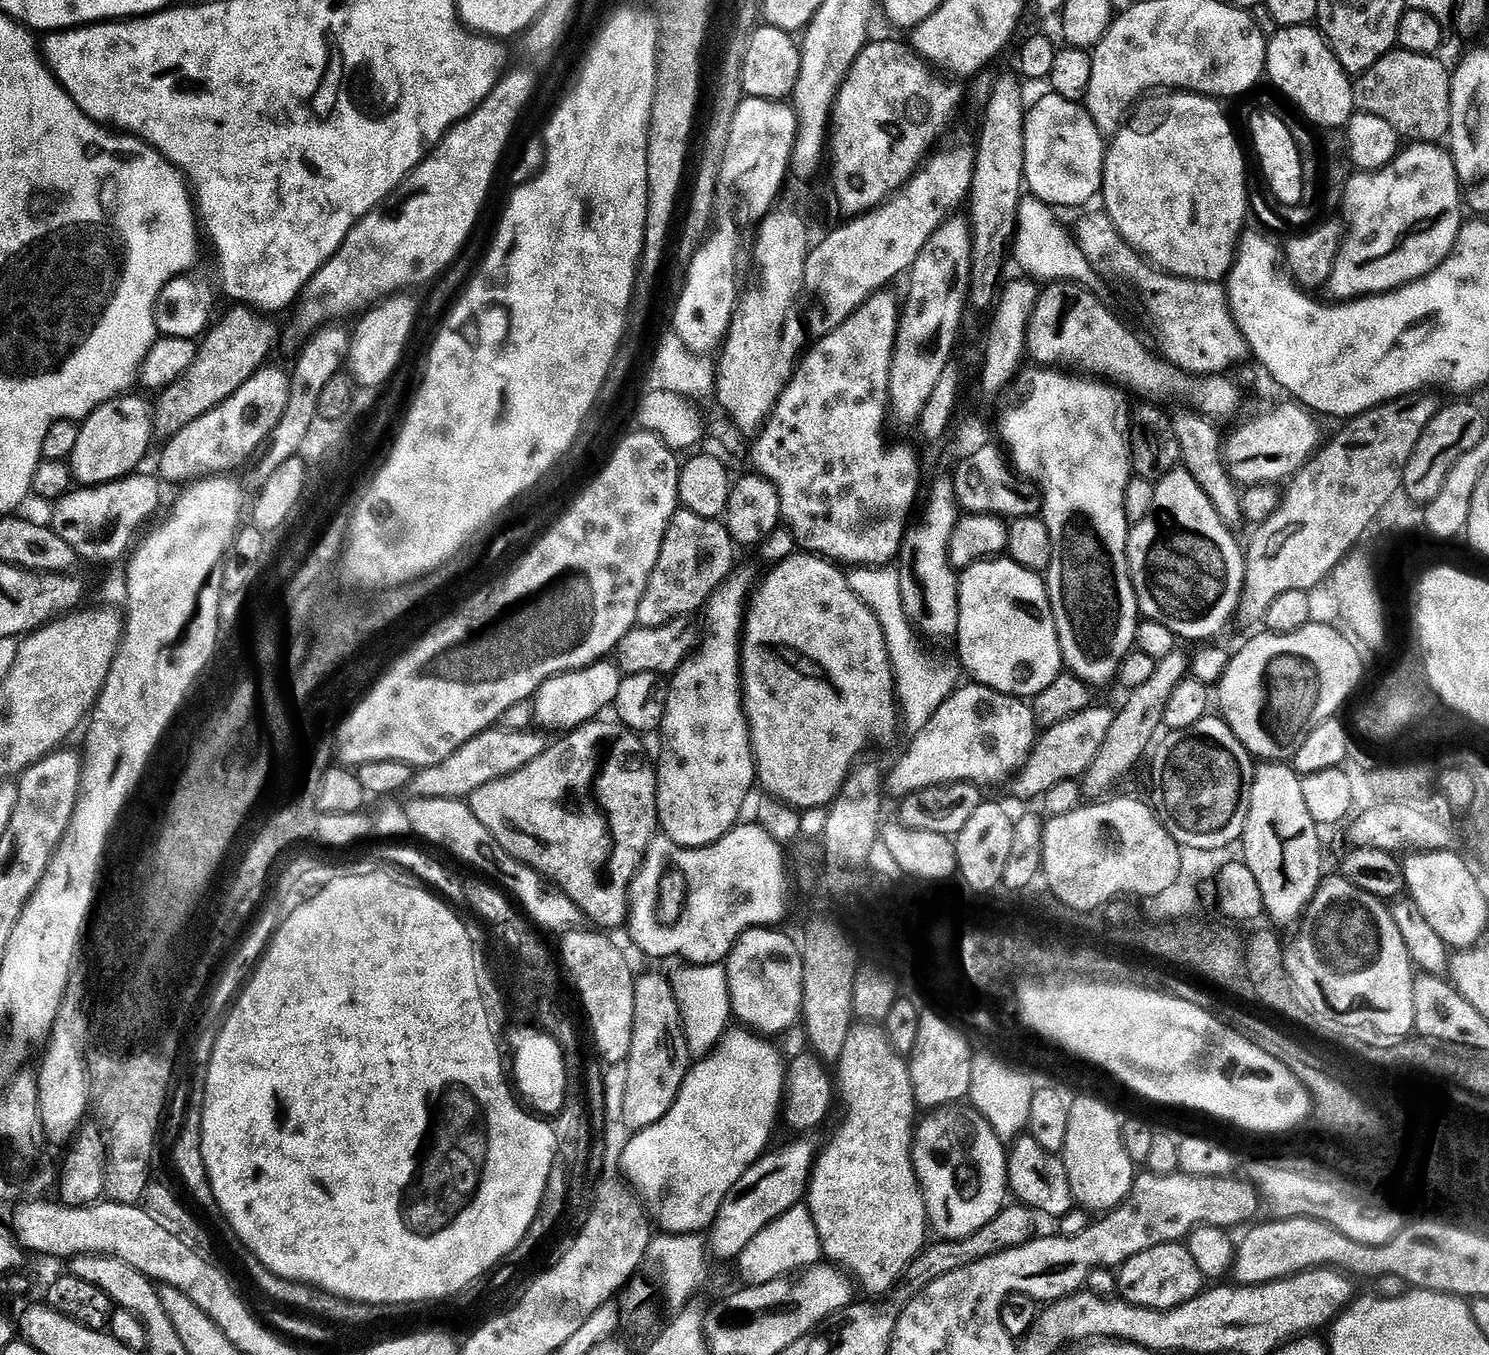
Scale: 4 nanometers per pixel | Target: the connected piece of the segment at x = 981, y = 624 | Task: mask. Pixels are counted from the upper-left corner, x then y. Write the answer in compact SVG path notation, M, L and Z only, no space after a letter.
M1010 558L979 560L963 569L959 577L959 594L960 621L954 642L960 647L960 660L972 671L971 679L975 683L985 684L1007 696L1035 698L1061 676L1064 655L1052 604L1048 601L1048 586L1041 573L1023 568Z

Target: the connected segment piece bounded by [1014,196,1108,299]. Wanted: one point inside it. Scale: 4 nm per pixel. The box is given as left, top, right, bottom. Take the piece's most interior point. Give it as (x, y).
(1043, 249)

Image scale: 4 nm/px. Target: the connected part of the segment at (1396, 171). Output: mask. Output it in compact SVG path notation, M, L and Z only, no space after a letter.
M1412 142L1401 147L1386 167L1377 172L1357 171L1353 175L1342 205L1342 220L1346 225L1344 240L1340 243L1338 258L1326 285L1326 292L1333 296L1333 301L1351 302L1395 292L1405 284L1415 284L1422 277L1429 276L1446 257L1452 255L1462 223L1462 185L1451 151L1440 147L1444 146Z

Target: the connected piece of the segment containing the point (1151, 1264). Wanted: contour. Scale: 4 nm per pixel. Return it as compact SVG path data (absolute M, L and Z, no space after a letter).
M1183 1243L1159 1244L1134 1258L1130 1258L1118 1269L1120 1275L1119 1295L1134 1306L1170 1310L1190 1302L1205 1291L1206 1278L1198 1270L1198 1262L1188 1253Z

